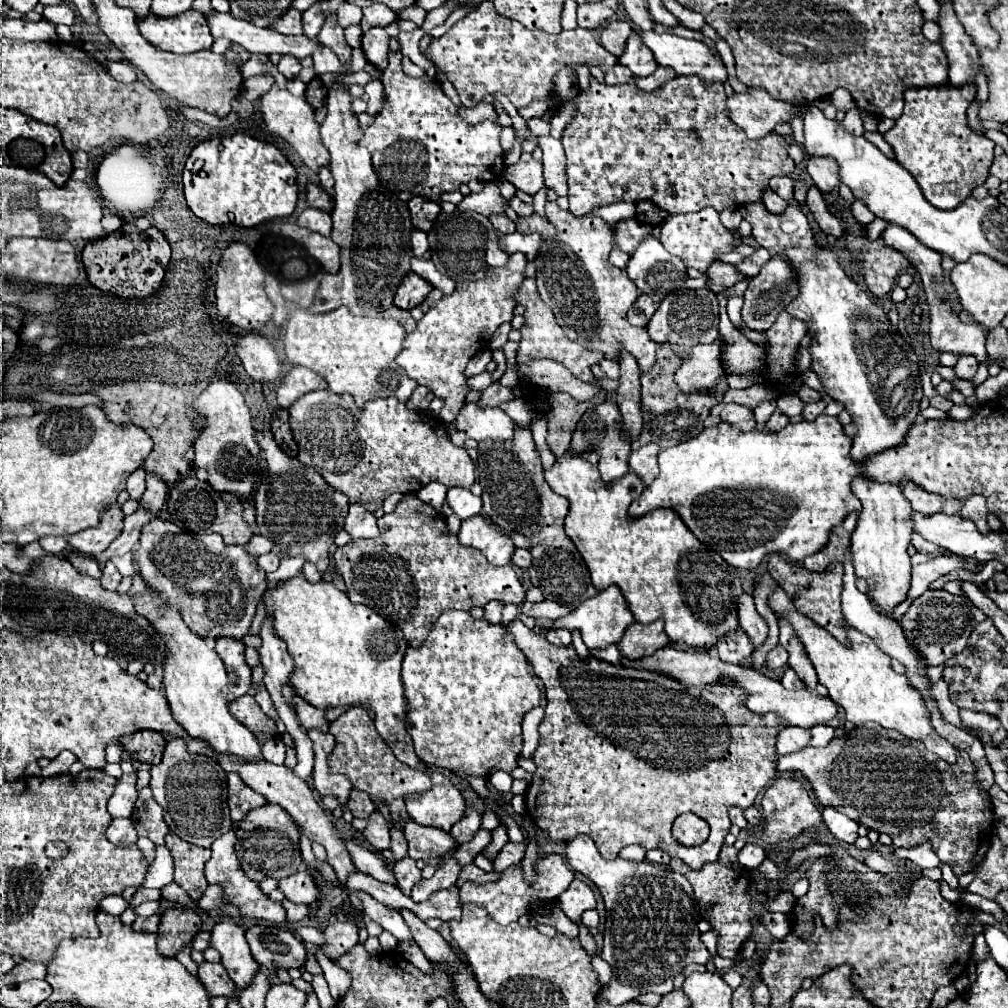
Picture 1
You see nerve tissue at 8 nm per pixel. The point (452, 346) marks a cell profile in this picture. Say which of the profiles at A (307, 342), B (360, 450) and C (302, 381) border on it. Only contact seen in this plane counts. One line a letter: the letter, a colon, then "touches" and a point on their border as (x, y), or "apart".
A: touches (400, 365)
B: touches (440, 420)
C: apart

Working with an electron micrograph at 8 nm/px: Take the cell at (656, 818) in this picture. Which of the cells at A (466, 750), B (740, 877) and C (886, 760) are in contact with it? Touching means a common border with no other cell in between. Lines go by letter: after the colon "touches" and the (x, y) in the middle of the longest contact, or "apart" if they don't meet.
A: touches (520, 649)
B: touches (701, 865)
C: touches (776, 765)

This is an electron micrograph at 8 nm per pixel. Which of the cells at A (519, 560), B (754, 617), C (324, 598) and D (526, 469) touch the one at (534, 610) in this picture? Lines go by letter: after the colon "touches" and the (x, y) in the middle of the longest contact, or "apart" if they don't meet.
A: apart
B: apart
C: apart
D: touches (558, 603)

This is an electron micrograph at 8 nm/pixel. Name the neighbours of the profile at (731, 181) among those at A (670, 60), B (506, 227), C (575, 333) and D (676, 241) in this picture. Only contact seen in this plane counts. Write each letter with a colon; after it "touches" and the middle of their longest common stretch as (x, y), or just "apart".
A: touches (700, 79)
B: apart
C: touches (577, 215)
D: touches (697, 211)

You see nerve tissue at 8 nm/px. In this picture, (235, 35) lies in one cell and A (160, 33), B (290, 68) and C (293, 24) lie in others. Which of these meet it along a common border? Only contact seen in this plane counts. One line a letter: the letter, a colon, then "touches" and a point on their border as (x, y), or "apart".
A: touches (208, 27)
B: touches (285, 54)
C: touches (284, 34)

